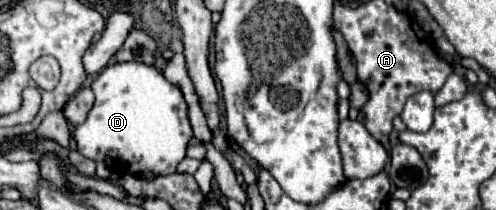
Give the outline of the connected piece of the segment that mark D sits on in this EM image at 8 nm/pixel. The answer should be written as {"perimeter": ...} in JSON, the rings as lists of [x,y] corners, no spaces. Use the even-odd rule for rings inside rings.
{"perimeter":[[[129,61],[105,67],[91,83],[95,105],[85,123],[75,127],[77,151],[93,161],[105,161],[119,175],[169,175],[185,157],[193,129],[187,103],[179,87],[171,85],[155,67]]]}

